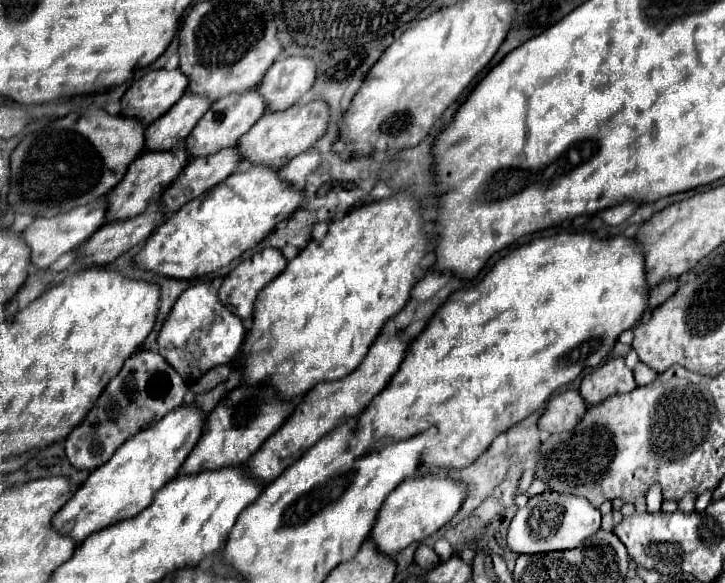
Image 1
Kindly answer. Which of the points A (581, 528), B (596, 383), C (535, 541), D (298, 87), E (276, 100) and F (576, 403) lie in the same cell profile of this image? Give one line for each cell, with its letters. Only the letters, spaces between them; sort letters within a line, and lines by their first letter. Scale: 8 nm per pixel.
A C
B
D E
F

